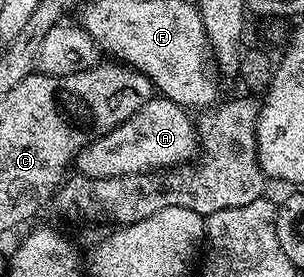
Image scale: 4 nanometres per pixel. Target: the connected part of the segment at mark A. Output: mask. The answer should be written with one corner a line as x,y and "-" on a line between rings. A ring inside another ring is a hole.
155,96
147,104
143,104
143,108
135,112
135,116
123,120
123,124
97,138
91,145
84,146
77,156
76,173
86,178
118,178
186,165
192,159
189,157
199,150
199,130
197,138
197,130
193,127
189,114
190,111
186,107
175,104
170,98

